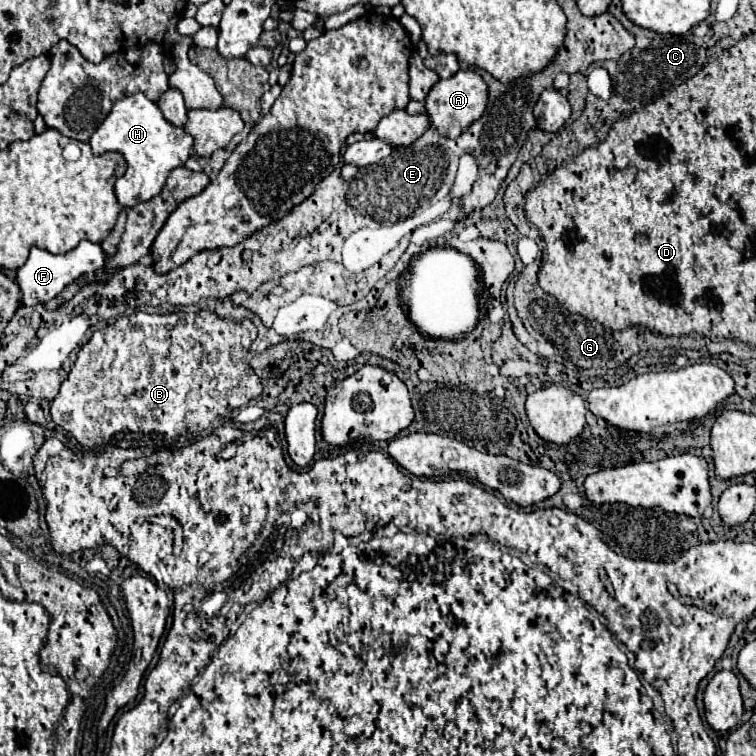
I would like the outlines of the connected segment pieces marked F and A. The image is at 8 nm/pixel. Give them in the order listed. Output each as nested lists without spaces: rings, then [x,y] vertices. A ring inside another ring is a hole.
[[[82,240],[76,248],[72,248],[70,252],[58,254],[58,256],[54,256],[46,250],[40,250],[40,248],[32,248],[30,258],[18,270],[18,286],[22,290],[22,302],[26,306],[44,304],[52,298],[56,298],[64,290],[64,286],[78,280],[80,276],[96,274],[96,270],[100,270],[104,266],[104,262],[106,262],[106,254],[102,250],[102,244],[94,244],[88,240]]]
[[[458,70],[448,80],[438,80],[432,90],[428,92],[424,100],[426,116],[430,118],[430,124],[440,132],[440,136],[446,138],[458,138],[474,120],[478,120],[484,114],[488,102],[488,86],[474,70]]]

